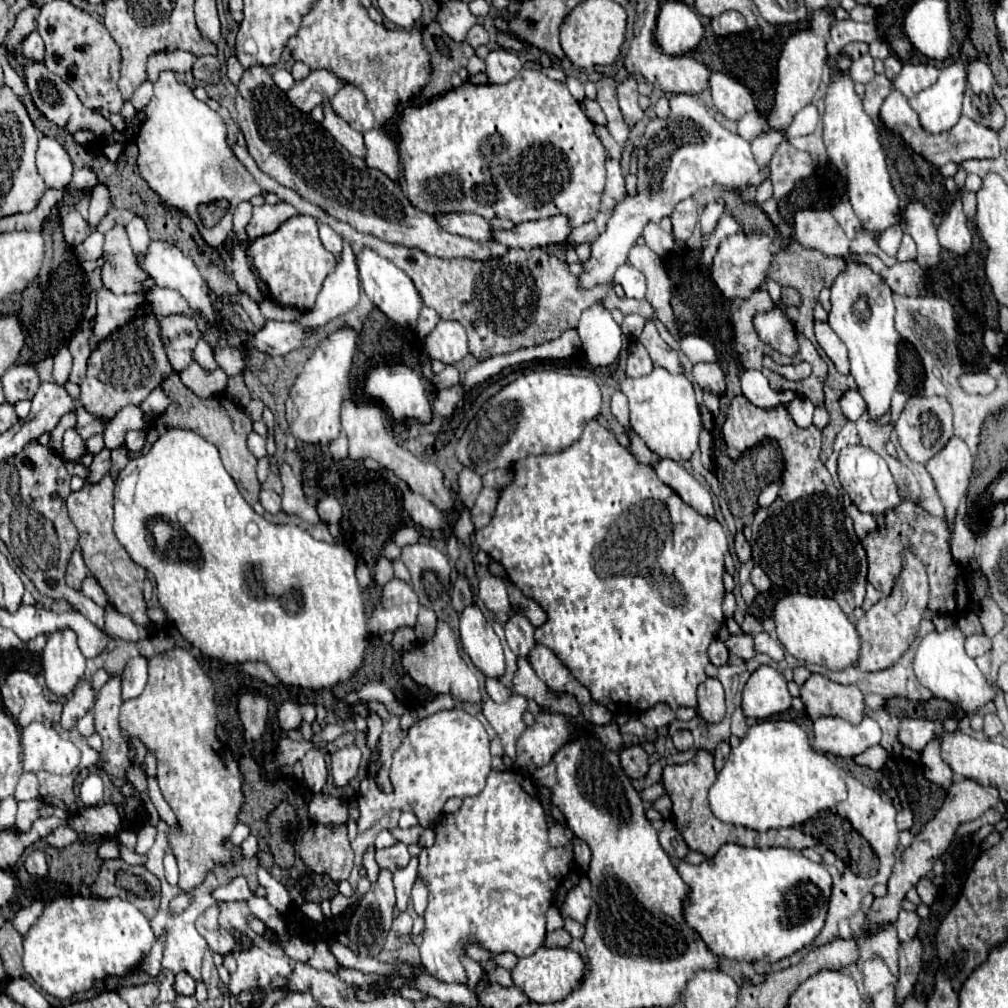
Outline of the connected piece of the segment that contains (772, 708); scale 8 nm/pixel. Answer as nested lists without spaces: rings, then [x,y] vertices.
[[[760,665],[744,685],[742,711],[752,719],[766,719],[782,713],[792,705],[792,697],[786,687],[786,679],[780,671]]]

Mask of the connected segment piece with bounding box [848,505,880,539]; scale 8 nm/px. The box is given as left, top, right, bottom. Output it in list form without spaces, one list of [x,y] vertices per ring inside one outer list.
[[[854,505],[848,507],[848,515],[852,517],[852,521],[854,521],[854,529],[856,529],[856,535],[858,535],[860,539],[864,539],[868,531],[872,531],[872,529],[876,529],[876,527],[880,525],[878,515],[862,513],[862,511],[858,511]]]

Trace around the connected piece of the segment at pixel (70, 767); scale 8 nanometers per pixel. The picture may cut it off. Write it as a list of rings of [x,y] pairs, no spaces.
[[[30,723],[22,729],[22,755],[24,771],[38,773],[50,771],[56,775],[74,773],[80,763],[80,749],[62,739],[54,729],[44,723]]]

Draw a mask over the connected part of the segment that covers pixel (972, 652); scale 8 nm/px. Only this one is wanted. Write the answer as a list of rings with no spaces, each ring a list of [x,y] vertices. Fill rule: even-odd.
[[[972,635],[966,637],[966,653],[970,657],[978,657],[982,653],[986,653],[992,647],[992,639],[986,635]]]

